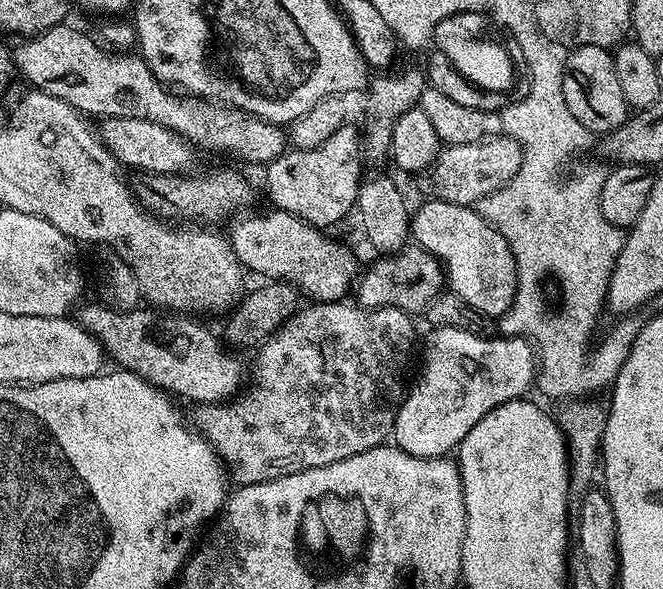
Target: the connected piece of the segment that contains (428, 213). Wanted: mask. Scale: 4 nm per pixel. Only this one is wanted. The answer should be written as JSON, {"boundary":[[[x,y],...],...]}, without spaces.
{"boundary":[[[428,198],[425,201],[417,212],[415,209],[411,213],[411,239],[419,247],[436,256],[444,268],[444,278],[450,291],[458,294],[458,298],[466,298],[466,302],[470,302],[470,306],[474,306],[474,310],[481,312],[485,318],[499,318],[516,297],[516,263],[506,238],[502,238],[502,234],[498,234],[498,230],[494,230],[490,222],[483,220],[475,207],[458,206],[454,202],[435,198]]]}

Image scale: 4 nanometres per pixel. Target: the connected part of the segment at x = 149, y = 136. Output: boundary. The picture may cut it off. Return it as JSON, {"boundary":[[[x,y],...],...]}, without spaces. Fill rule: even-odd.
{"boundary":[[[106,116],[99,121],[98,135],[110,154],[125,169],[137,168],[140,174],[174,176],[189,171],[192,164],[193,145],[184,140],[174,130],[158,122],[133,116]]]}

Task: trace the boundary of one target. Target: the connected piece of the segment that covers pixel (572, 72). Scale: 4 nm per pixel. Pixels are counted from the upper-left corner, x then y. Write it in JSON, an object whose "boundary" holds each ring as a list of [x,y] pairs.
{"boundary":[[[579,44],[568,53],[562,74],[562,98],[566,106],[570,106],[570,114],[574,114],[574,118],[593,134],[618,130],[630,115],[626,98],[622,98],[618,74],[614,71],[612,52],[602,46]]]}

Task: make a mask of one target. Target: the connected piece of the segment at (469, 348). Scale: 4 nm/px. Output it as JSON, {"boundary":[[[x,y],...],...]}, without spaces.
{"boundary":[[[457,328],[431,329],[428,341],[424,344],[424,361],[420,364],[420,377],[416,385],[407,389],[406,395],[396,415],[394,429],[395,447],[401,448],[411,456],[434,458],[448,456],[452,451],[459,449],[460,444],[470,434],[474,426],[490,410],[502,406],[511,400],[518,400],[529,395],[528,387],[533,387],[538,375],[538,357],[529,341],[519,336],[502,336],[499,334],[481,334],[467,332]]]}

